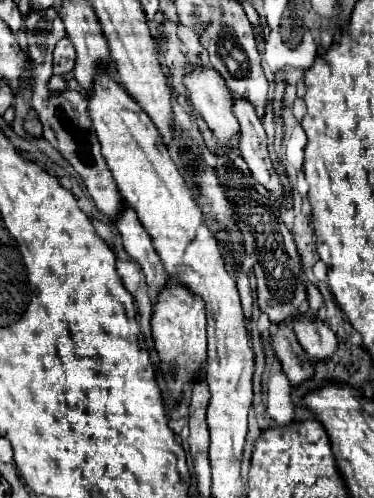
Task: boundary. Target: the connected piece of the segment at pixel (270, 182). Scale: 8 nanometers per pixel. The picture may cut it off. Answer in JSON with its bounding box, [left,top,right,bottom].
[234,100,284,208]

